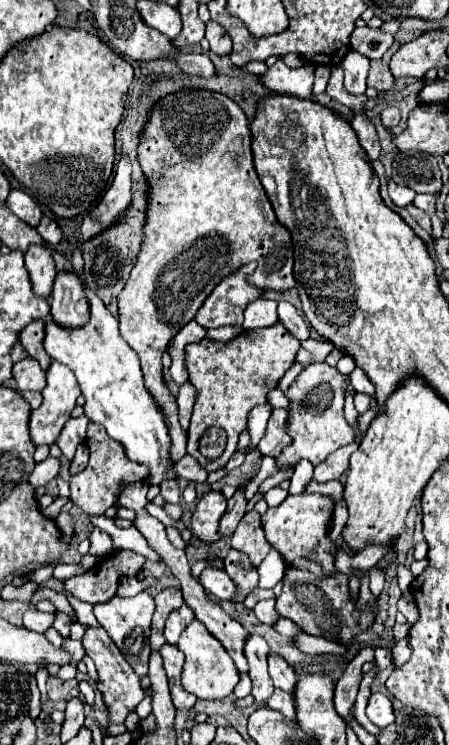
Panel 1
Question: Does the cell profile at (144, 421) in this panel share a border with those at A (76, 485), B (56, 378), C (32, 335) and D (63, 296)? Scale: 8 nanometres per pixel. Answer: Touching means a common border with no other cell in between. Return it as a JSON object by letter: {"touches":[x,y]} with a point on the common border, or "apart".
{"A":{"touches":[123,447]},"B":{"touches":[72,372]},"C":{"touches":[43,340]},"D":{"touches":[86,299]}}

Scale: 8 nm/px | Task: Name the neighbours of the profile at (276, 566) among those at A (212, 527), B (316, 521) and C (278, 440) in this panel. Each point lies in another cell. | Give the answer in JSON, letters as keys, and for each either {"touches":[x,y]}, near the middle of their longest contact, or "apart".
{"A":"apart","B":{"touches":[279,553]},"C":"apart"}

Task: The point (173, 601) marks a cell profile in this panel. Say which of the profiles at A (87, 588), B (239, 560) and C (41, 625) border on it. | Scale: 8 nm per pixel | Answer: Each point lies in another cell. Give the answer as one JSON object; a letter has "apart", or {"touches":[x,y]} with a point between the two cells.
{"A":"apart","B":"apart","C":"apart"}

